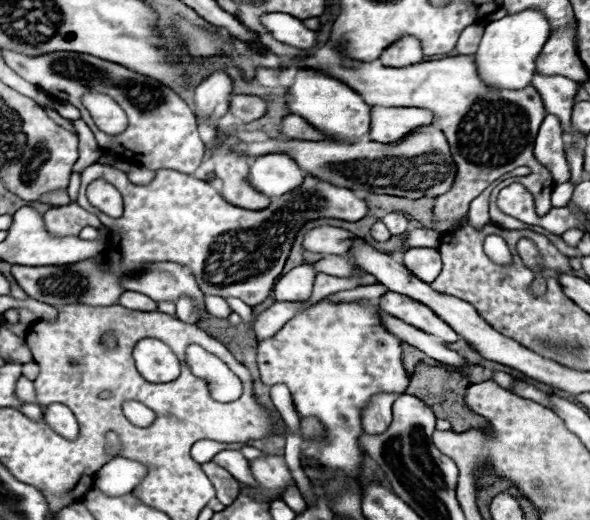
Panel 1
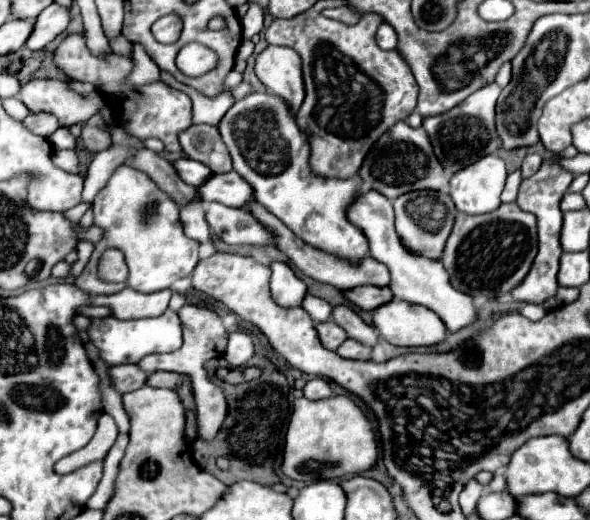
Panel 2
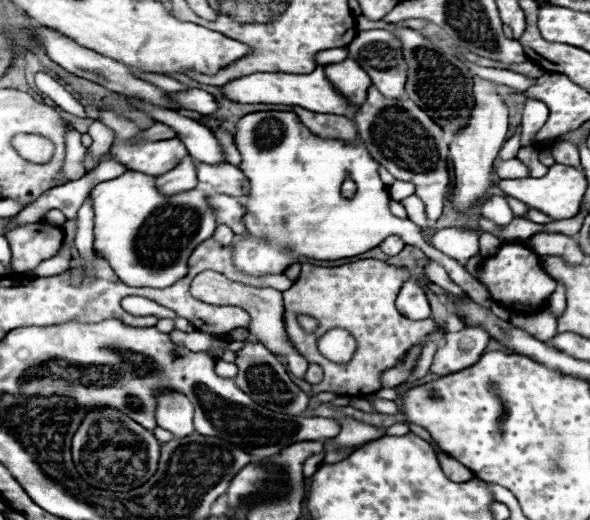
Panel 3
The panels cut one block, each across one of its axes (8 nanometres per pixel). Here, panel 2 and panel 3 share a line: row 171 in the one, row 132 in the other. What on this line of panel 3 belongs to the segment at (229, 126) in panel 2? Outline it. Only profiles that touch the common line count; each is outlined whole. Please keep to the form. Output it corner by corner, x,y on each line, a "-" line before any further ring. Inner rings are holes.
272,110
272,112
252,112
248,116
242,116
236,122
236,146
242,154
240,170
248,178
250,192
242,200
242,206
246,208
246,216
244,216
246,232
242,236
234,236
232,260
240,272
246,272
246,276
282,274
288,266
296,264
300,256
308,256
316,260
350,258
376,248
382,240
386,240
386,236
394,234
394,236
402,236
406,244
422,248
430,260
442,264
442,268
470,296
472,302
486,304
490,300
488,290
476,278
472,278
464,266
460,266
456,260
442,254
434,246
430,246
414,222
400,220
388,210
390,196
388,196
388,188
378,176
380,164
368,154
362,142
344,144
340,140
322,140
314,136
310,130
306,130
294,112
-
346,176
350,176
358,186
352,198
344,198
340,194
340,186

